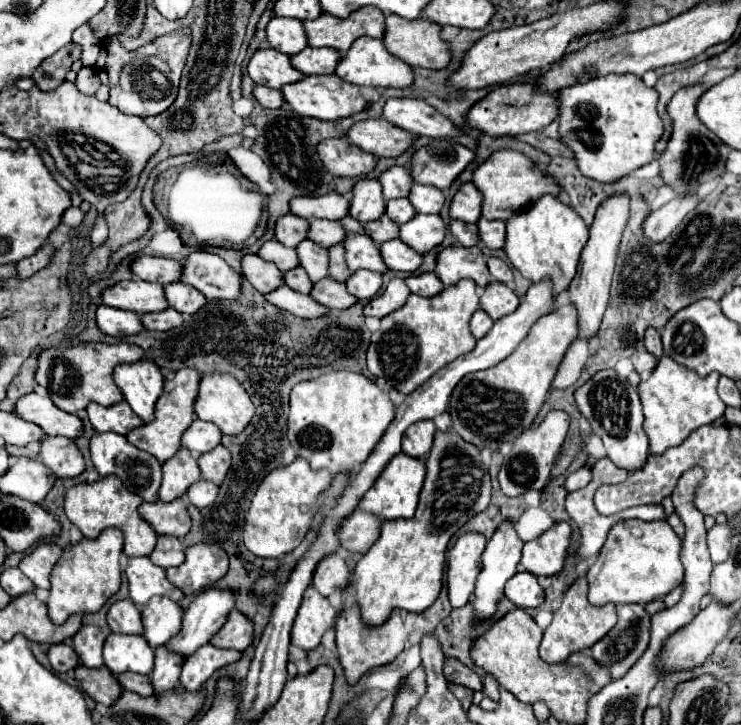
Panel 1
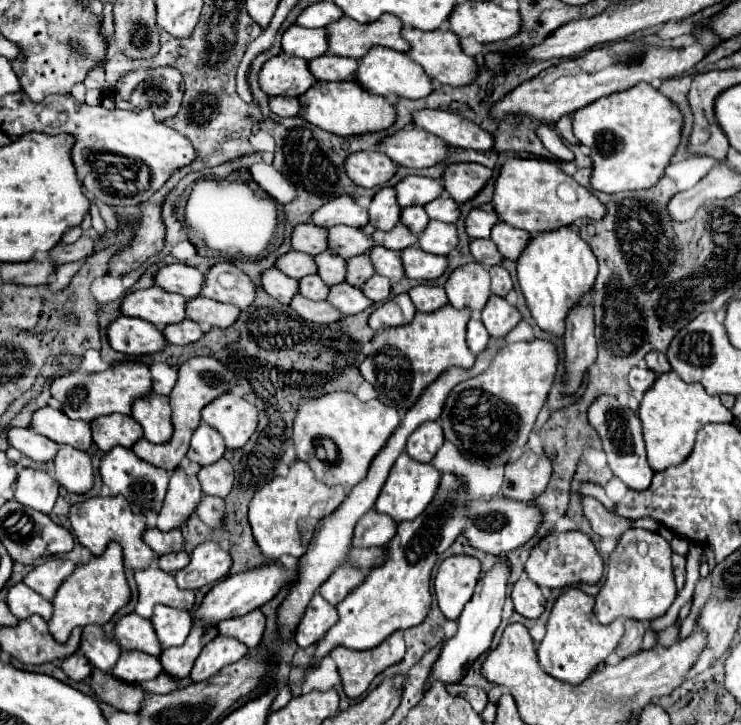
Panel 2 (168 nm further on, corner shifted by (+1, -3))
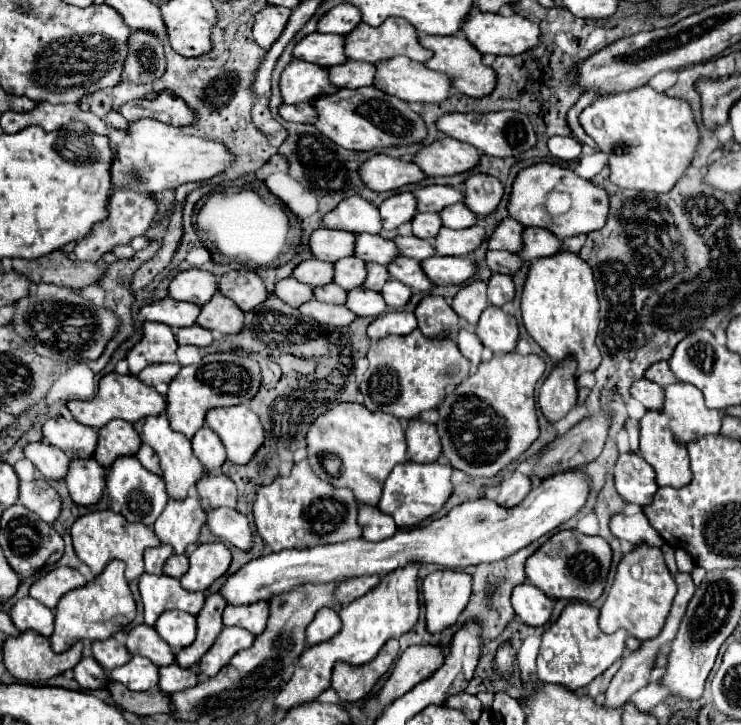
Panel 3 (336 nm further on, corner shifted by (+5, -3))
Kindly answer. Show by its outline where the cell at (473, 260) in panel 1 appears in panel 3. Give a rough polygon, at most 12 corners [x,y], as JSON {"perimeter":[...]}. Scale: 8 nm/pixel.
{"perimeter":[[486,282],[462,284],[452,298],[460,328],[476,326],[488,306]]}

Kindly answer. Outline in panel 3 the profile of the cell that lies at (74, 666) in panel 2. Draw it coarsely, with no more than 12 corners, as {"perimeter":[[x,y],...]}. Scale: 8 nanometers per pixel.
{"perimeter":[[94,658],[74,666],[74,680],[86,690],[104,688],[102,666]]}

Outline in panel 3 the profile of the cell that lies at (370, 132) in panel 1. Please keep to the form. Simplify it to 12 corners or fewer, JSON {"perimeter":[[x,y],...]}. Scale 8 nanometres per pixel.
{"perimeter":[[454,138],[434,140],[414,154],[426,176],[474,168],[480,154]]}

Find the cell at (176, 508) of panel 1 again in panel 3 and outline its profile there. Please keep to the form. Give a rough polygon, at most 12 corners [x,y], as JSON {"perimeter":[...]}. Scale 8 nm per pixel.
{"perimeter":[[170,544],[146,548],[146,568],[150,574],[162,574],[162,566],[172,554]]}

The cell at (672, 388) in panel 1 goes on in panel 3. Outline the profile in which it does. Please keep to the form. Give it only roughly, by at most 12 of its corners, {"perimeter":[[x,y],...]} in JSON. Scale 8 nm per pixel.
{"perimeter":[[692,384],[666,386],[640,420],[640,454],[658,486],[690,482],[686,444],[720,432]]}

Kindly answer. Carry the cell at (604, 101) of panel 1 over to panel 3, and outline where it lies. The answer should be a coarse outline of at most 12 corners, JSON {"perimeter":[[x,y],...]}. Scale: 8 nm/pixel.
{"perimeter":[[652,90],[580,114],[610,182],[668,192],[694,158],[690,104]]}

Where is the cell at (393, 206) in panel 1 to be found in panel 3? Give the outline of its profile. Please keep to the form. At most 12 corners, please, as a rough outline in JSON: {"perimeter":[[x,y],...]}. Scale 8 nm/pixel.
{"perimeter":[[416,212],[412,232],[418,238],[434,238],[442,222],[432,212]]}

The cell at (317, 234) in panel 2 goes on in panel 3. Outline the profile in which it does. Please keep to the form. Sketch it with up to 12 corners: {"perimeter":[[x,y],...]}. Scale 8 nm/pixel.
{"perimeter":[[318,228],[308,248],[314,258],[334,262],[352,256],[354,236]]}

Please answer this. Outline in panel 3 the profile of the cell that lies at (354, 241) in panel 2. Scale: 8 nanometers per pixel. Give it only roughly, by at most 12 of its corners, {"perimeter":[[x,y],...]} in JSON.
{"perimeter":[[354,234],[354,256],[390,264],[398,250],[380,234]]}

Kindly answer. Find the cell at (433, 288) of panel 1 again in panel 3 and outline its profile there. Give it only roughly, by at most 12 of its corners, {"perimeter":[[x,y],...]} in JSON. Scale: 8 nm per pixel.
{"perimeter":[[424,296],[414,310],[424,336],[456,334],[458,316],[442,296]]}

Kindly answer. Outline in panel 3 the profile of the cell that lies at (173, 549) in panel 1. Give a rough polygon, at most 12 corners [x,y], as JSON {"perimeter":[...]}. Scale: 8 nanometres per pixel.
{"perimeter":[[172,554],[164,574],[180,578],[188,570],[184,554]]}

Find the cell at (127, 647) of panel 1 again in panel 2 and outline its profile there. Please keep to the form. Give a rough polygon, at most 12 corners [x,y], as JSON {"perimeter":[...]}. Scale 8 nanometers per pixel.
{"perimeter":[[122,652],[112,676],[130,684],[154,680],[158,658]]}

